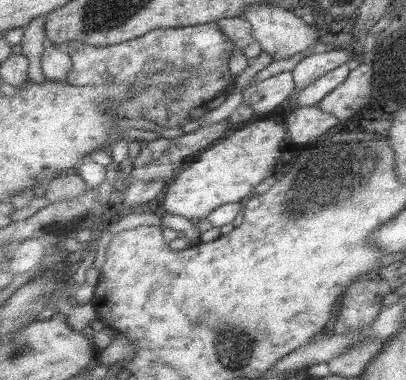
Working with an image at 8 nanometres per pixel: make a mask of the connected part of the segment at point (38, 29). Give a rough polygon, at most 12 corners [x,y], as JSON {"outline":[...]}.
{"outline":[[46,16],[23,28],[16,48],[29,61],[27,81],[42,83],[40,56],[45,52]]}

